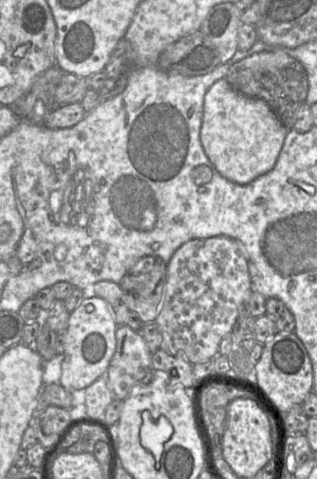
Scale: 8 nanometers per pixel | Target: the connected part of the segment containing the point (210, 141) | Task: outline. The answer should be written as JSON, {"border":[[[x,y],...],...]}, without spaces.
{"border":[[[225,78],[214,82],[204,95],[201,126],[204,150],[218,172],[235,184],[250,184],[271,172],[288,131],[267,102],[236,91]]]}

